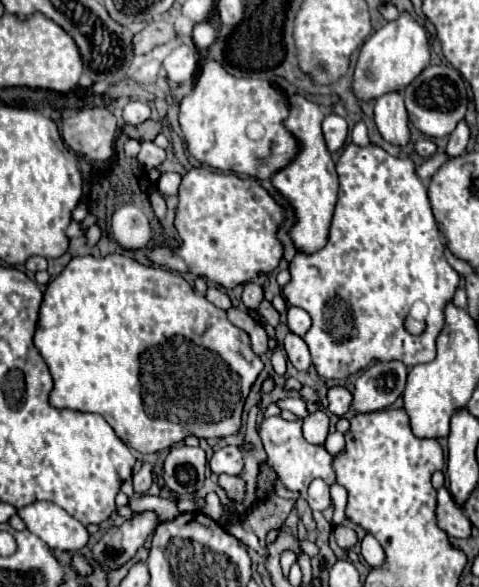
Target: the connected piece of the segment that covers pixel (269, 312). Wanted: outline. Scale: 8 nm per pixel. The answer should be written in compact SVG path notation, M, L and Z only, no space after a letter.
M263 300L263 302L261 302L259 312L267 318L267 324L271 324L273 328L277 328L277 326L279 326L279 312L273 308L273 304L271 304L269 300Z

